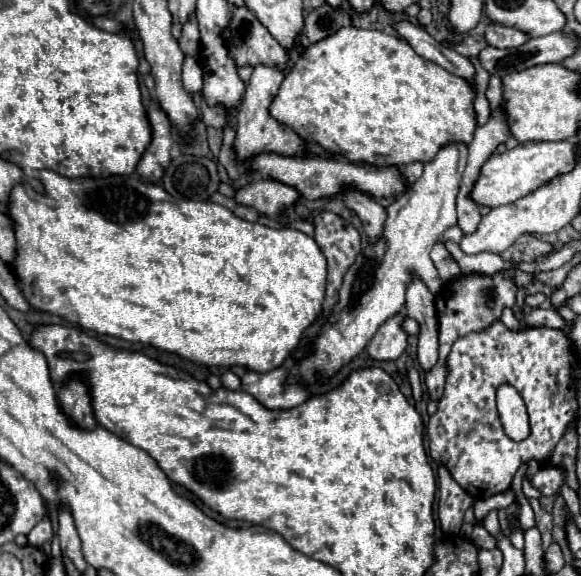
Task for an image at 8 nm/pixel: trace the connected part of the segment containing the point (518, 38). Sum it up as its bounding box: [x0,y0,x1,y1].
[485,24,529,48]

